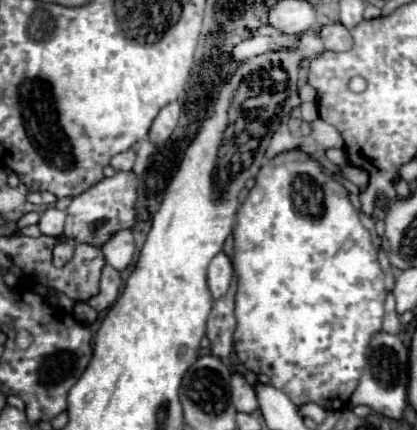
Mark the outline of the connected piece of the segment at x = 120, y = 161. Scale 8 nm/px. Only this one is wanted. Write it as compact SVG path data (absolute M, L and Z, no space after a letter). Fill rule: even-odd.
M129 148L127 152L121 152L121 154L117 154L117 156L113 156L111 158L111 166L115 168L115 170L131 170L133 168L133 164L135 164L135 148Z

